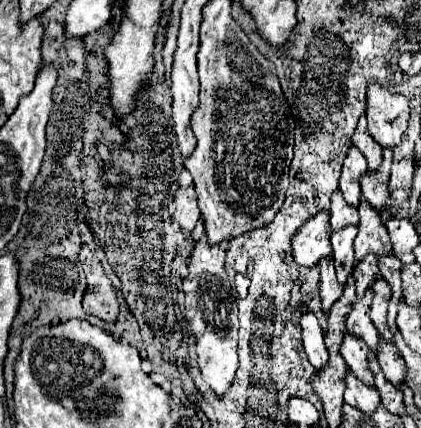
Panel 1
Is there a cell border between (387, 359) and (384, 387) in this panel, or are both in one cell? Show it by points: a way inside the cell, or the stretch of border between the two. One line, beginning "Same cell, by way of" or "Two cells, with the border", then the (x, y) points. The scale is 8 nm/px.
Two cells, with the border (374, 355), (378, 360), (378, 365), (381, 367), (383, 378), (386, 378), (392, 385), (400, 388)

